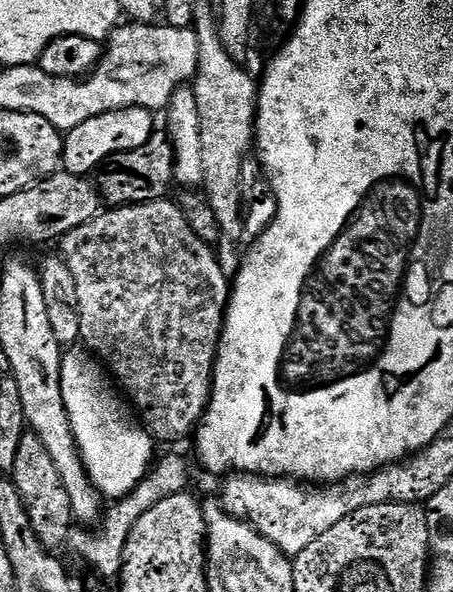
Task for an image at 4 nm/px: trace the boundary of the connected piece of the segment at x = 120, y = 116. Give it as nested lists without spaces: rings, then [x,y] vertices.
[[[127,107],[119,111],[107,111],[95,119],[87,119],[87,123],[79,123],[79,127],[68,130],[63,137],[65,150],[61,153],[61,159],[64,172],[76,177],[89,177],[111,155],[143,147],[143,143],[147,143],[147,139],[154,135],[153,117],[154,114],[148,109]]]

